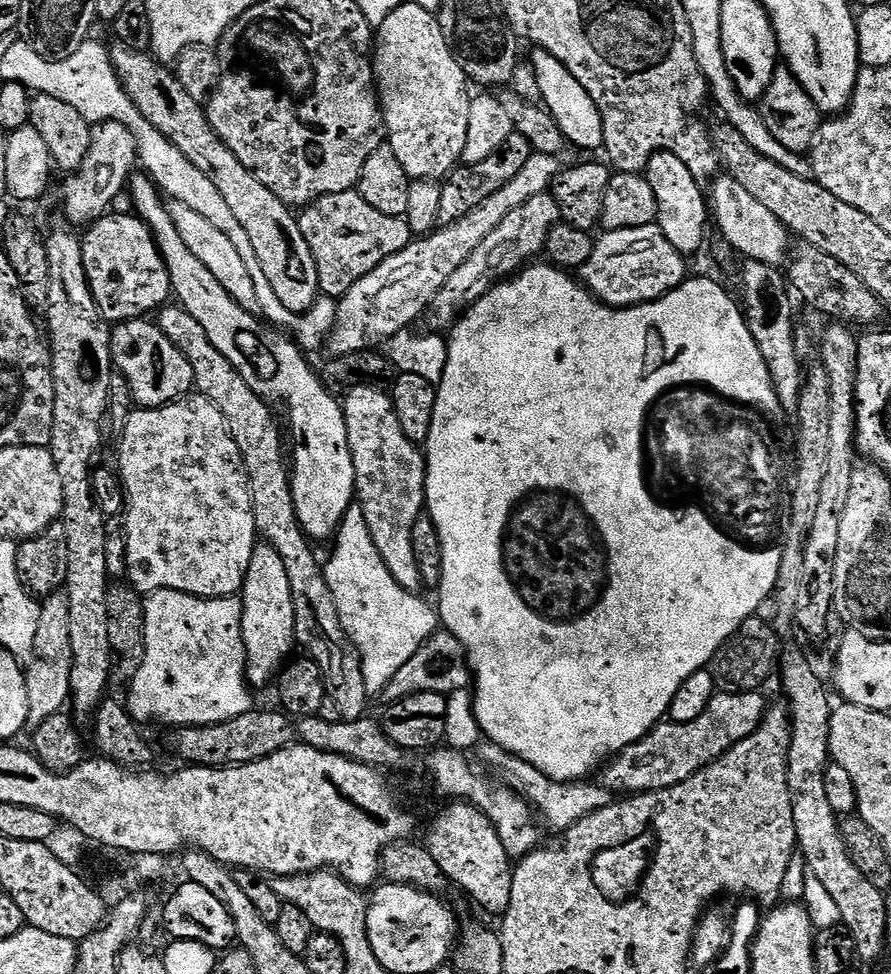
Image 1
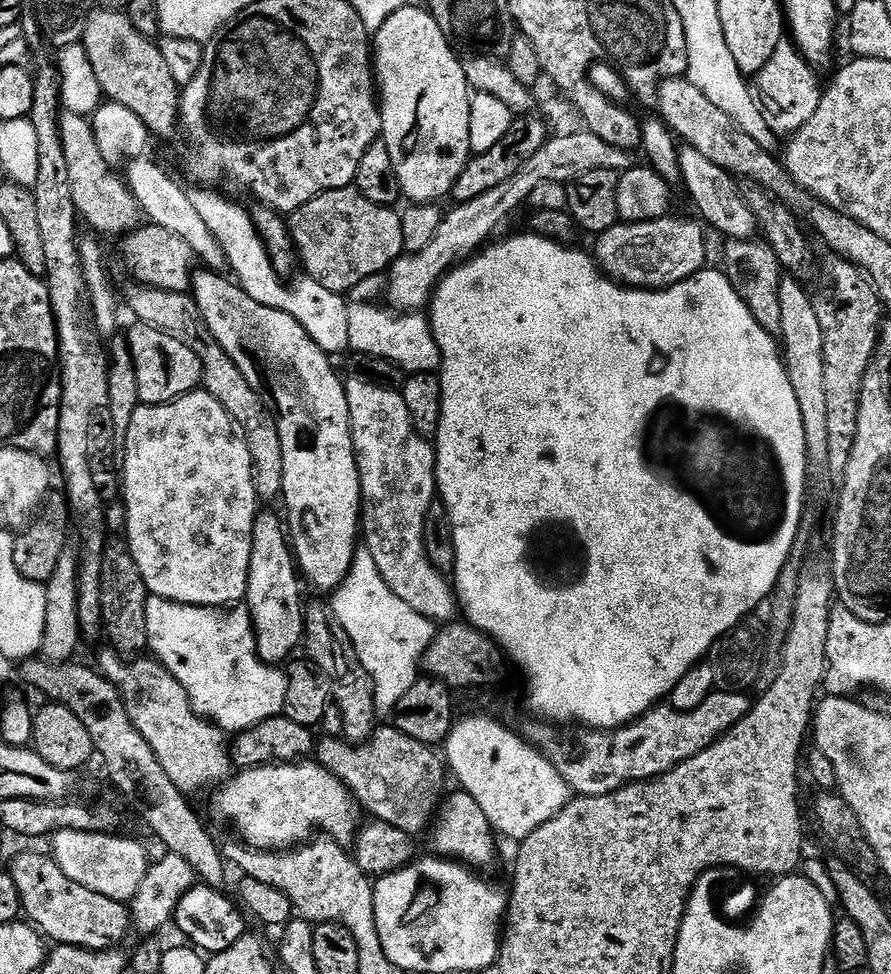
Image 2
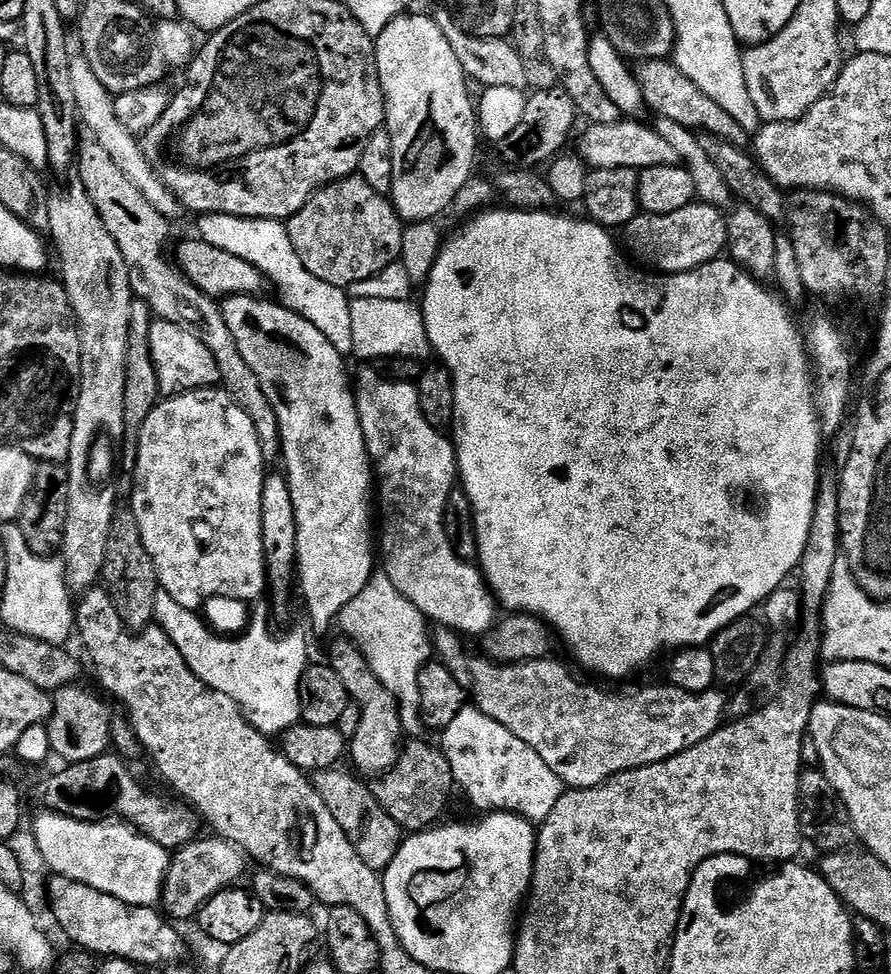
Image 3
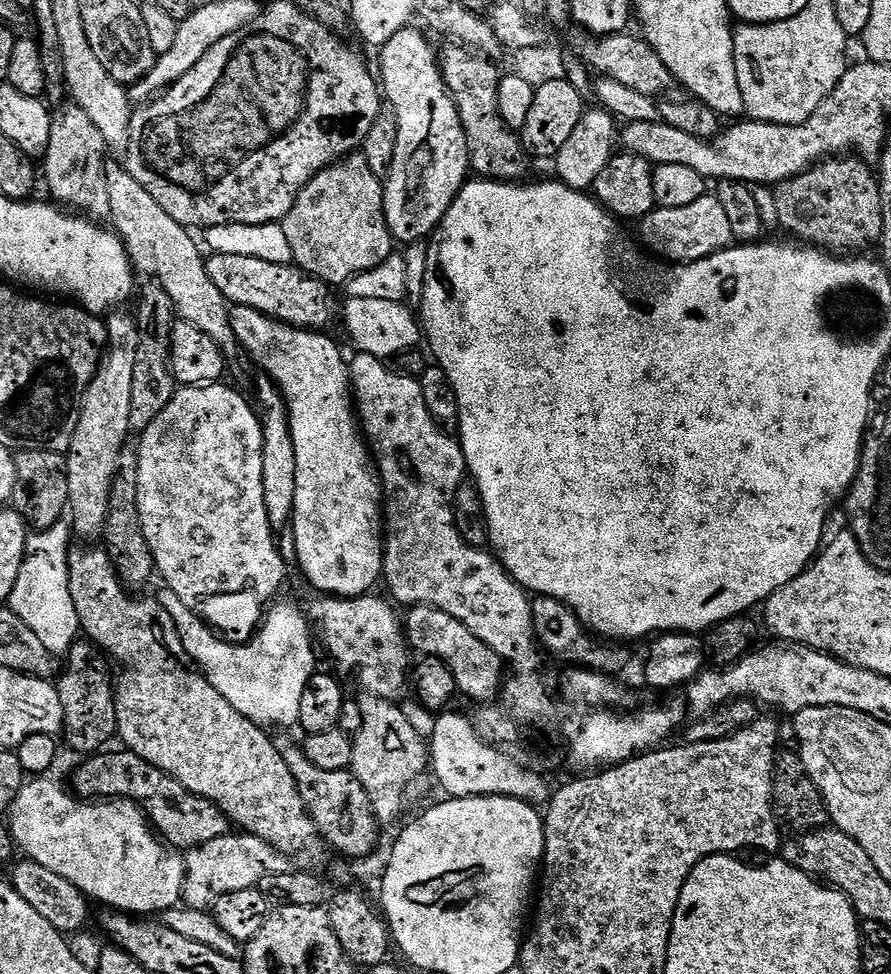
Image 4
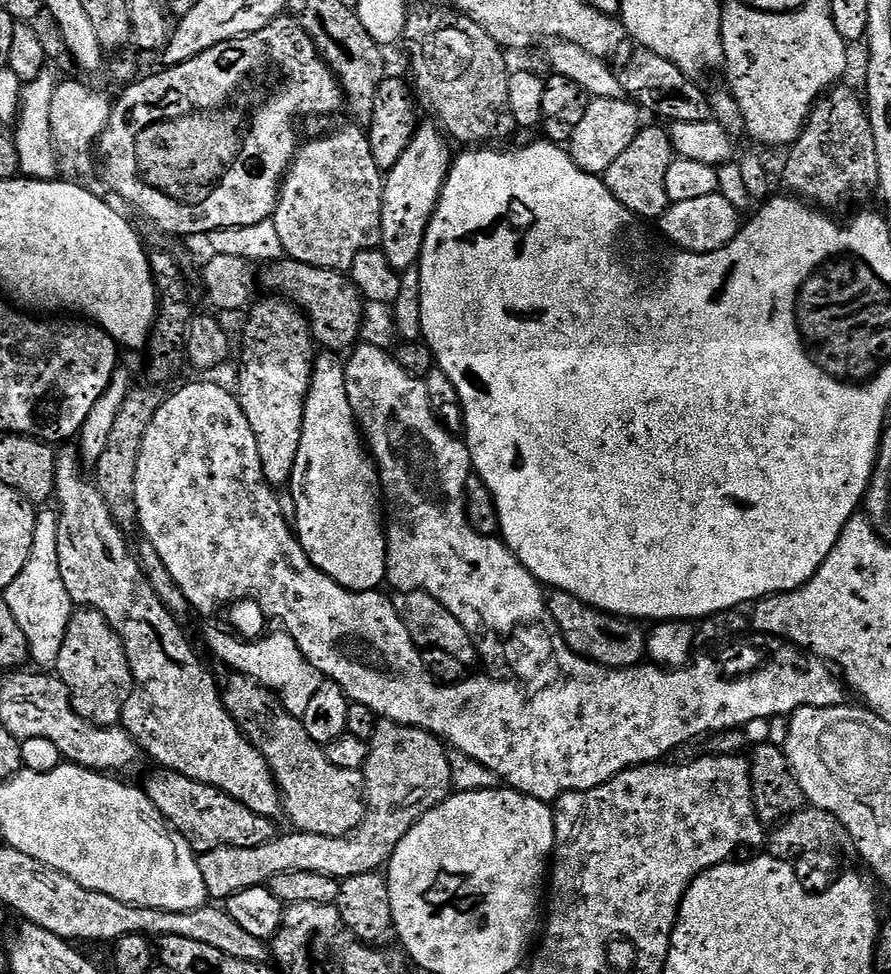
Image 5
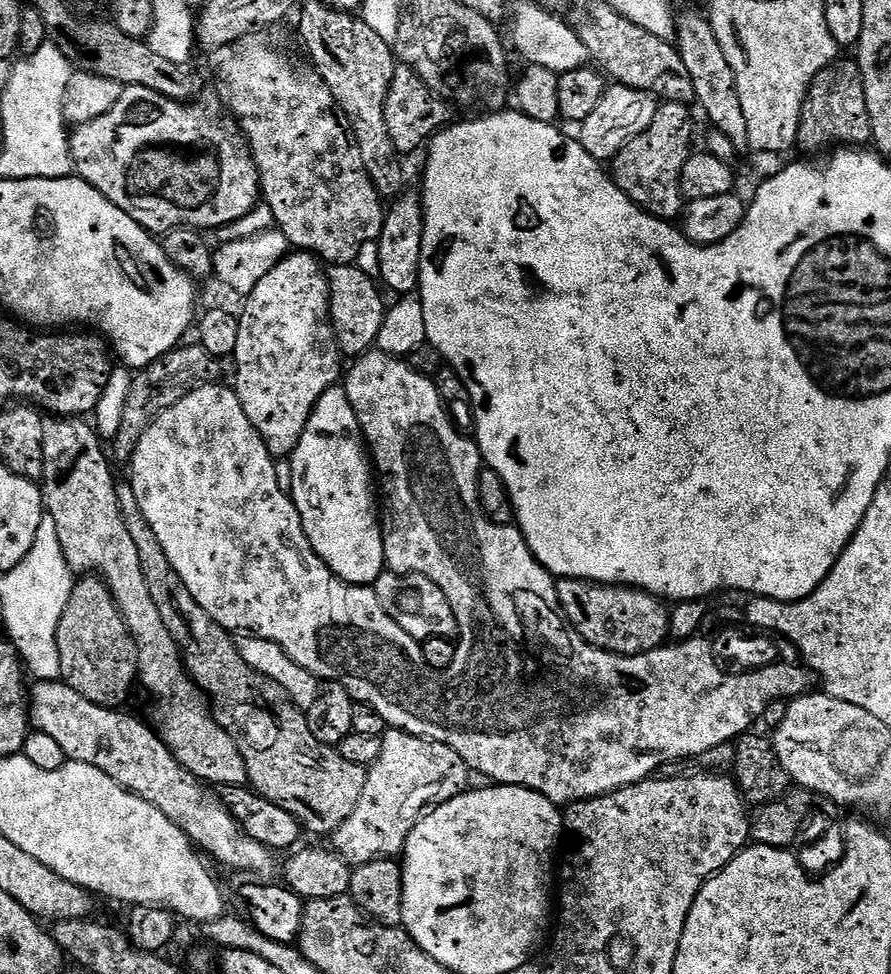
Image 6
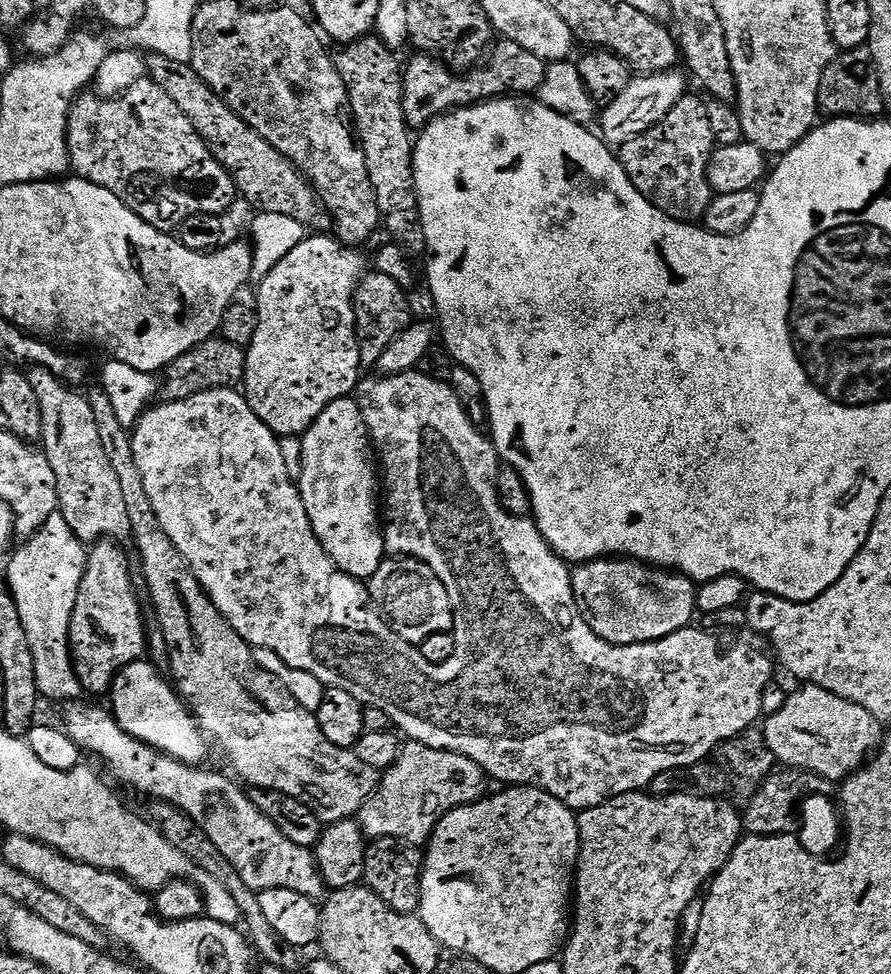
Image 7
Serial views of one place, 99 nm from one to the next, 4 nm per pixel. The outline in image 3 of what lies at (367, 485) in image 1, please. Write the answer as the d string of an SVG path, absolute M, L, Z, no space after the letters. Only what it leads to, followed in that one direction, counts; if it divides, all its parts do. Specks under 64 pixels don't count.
M379 371L364 372L355 377L354 391L356 409L362 422L362 434L366 442L368 457L374 469L374 488L380 491L380 532L378 528L378 552L382 554L382 571L397 587L407 601L410 601L425 619L438 623L439 627L459 631L463 635L482 636L497 621L495 597L491 593L479 567L475 563L454 554L444 529L444 511L450 494L457 487L456 450L445 433L434 430L422 414L418 402L416 385L382 378Z

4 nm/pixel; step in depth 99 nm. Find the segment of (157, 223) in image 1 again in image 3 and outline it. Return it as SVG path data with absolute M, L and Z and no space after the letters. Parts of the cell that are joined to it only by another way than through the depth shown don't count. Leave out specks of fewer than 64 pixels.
M225 296L220 304L220 313L222 318L226 318L226 326L230 326L230 334L234 334L234 342L238 346L238 351L241 352L246 366L250 366L250 370L254 370L266 398L270 398L270 406L274 406L274 414L278 414L280 450L282 461L284 460L282 472L283 475L288 477L290 498L294 498L294 518L298 526L298 546L296 547L298 592L304 595L304 604L308 607L308 620L312 623L313 630L318 635L324 636L327 634L332 620L334 624L340 611L362 592L374 571L374 565L372 565L374 532L373 529L372 532L368 529L368 491L371 493L374 488L374 469L372 459L368 457L368 451L366 450L366 442L362 434L362 422L358 418L356 394L350 387L350 376L348 380L348 372L344 369L345 357L338 350L334 350L330 338L326 338L326 334L322 334L322 330L318 330L318 326L314 326L314 322L306 322L306 318L294 314L288 308L285 308L283 303L275 302L276 304L271 304L270 301L264 299L260 296Z

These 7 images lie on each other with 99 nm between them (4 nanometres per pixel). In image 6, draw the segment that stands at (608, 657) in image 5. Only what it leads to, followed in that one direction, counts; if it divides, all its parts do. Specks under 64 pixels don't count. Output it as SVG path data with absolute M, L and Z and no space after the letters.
M560 578L556 589L564 619L590 646L619 656L637 656L664 647L669 639L672 613L659 596L618 584L596 584L593 580Z

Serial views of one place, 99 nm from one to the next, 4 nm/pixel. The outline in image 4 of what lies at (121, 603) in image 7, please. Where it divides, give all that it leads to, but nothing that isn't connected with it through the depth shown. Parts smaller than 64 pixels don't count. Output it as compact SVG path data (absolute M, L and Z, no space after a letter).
M91 642L73 644L67 653L67 660L68 665L65 668L63 665L62 675L58 680L64 715L62 740L64 739L74 751L84 752L80 754L96 754L105 746L111 745L108 743L117 735L114 672L108 669L109 657Z

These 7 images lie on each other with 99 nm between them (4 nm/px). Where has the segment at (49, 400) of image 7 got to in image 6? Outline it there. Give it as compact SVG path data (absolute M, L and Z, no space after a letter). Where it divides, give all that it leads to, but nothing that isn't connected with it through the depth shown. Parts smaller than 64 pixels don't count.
M84 418L45 419L42 454L44 455L42 491L46 512L54 518L54 526L58 526L58 542L62 542L62 552L66 562L72 567L73 573L99 576L110 590L118 610L123 614L126 626L138 650L139 683L141 685L144 683L145 690L152 695L152 700L156 703L154 727L160 734L160 741L172 751L174 758L178 758L178 762L182 762L182 766L186 766L186 770L190 770L205 784L209 786L247 785L246 762L238 750L235 738L212 716L212 709L208 707L204 693L197 688L192 677L185 672L184 658L180 655L180 648L174 642L170 630L166 630L166 622L162 622L162 614L158 614L158 606L154 606L150 586L146 586L146 578L142 574L142 562L138 559L138 549L130 538L130 530L126 530L126 522L122 522L122 510L118 506L116 493L118 480L117 477L112 477L112 468L108 465L109 457L106 455L105 445L97 435L95 427Z

